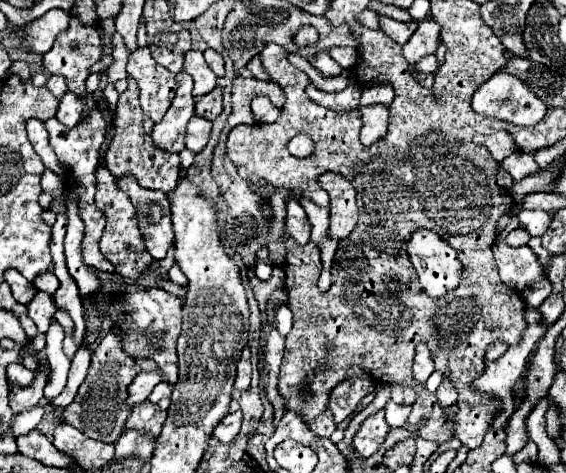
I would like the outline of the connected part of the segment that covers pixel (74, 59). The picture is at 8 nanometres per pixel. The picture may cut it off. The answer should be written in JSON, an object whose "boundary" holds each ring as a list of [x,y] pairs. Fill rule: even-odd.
{"boundary":[[[74,16],[70,18],[68,30],[64,30],[62,34],[58,34],[58,38],[54,40],[52,50],[48,54],[44,54],[44,58],[42,58],[42,66],[44,66],[46,72],[50,72],[50,74],[62,74],[66,78],[68,90],[74,92],[78,98],[86,98],[86,104],[84,104],[84,110],[82,110],[82,118],[86,118],[92,110],[98,108],[96,98],[92,94],[86,94],[84,84],[86,84],[86,78],[90,76],[92,64],[96,64],[100,58],[102,58],[102,40],[100,40],[98,26],[84,26]]]}

